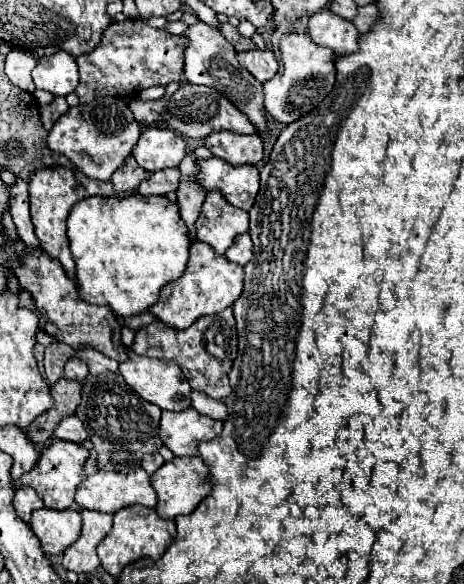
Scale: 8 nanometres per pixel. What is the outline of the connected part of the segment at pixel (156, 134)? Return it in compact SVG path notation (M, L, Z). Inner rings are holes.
M148 128L142 132L132 156L148 172L174 168L186 156L184 138L166 128Z

